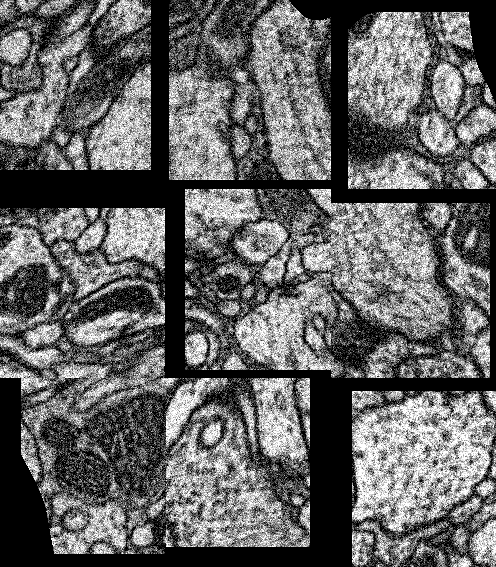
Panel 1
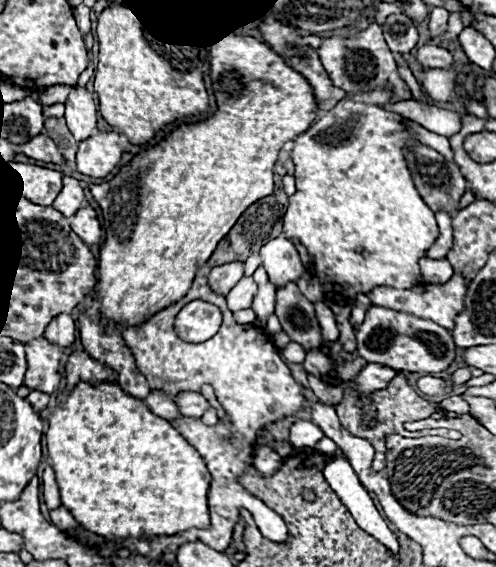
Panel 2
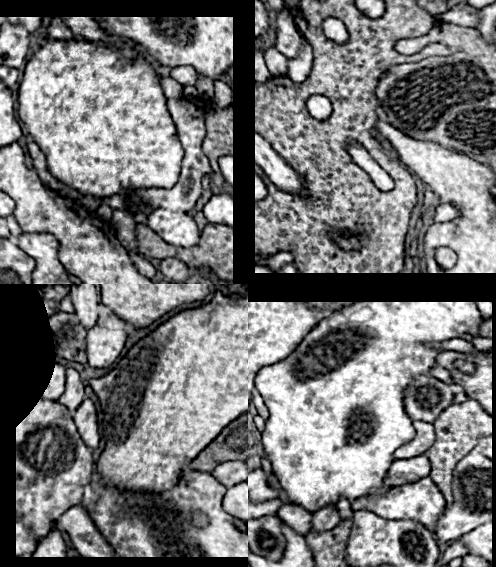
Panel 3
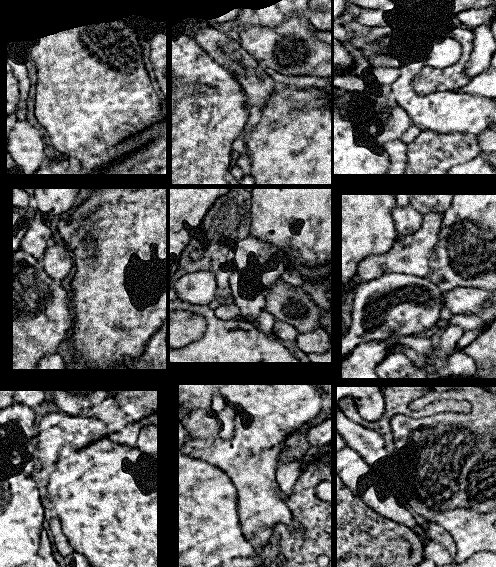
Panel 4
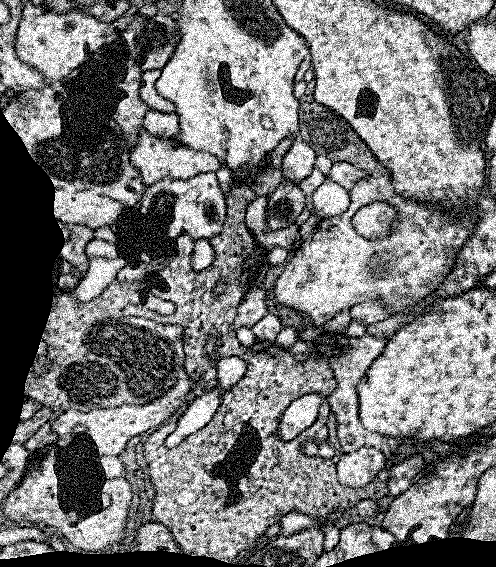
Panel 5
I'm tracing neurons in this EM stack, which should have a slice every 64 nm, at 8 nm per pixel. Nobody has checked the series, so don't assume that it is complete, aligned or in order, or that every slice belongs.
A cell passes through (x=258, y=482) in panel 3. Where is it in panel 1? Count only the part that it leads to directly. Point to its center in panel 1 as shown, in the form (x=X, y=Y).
(x=259, y=241)

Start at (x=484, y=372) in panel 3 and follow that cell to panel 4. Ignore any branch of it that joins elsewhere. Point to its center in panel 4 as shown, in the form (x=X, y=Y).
(x=446, y=112)

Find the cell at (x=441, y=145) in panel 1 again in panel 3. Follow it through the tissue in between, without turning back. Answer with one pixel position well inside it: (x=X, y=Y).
(x=105, y=343)

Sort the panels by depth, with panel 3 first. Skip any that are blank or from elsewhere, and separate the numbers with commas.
3, 5, 2, 4, 1

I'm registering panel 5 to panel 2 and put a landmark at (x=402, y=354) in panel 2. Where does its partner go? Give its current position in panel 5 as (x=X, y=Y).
(x=189, y=222)

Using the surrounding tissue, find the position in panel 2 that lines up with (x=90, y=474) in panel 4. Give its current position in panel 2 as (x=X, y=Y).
(x=94, y=424)

